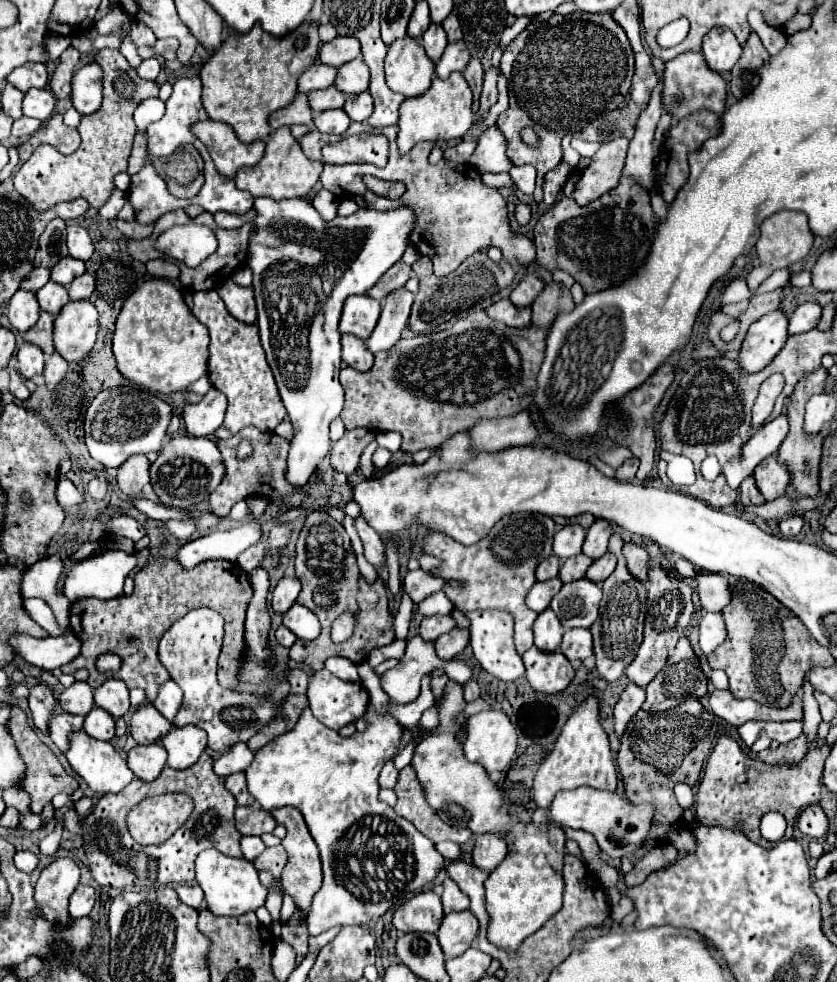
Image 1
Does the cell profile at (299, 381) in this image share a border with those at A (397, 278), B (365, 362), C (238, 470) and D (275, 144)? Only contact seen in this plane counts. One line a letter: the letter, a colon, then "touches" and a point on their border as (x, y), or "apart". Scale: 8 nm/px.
A: touches (383, 274)
B: touches (341, 350)
C: touches (286, 468)
D: touches (278, 199)

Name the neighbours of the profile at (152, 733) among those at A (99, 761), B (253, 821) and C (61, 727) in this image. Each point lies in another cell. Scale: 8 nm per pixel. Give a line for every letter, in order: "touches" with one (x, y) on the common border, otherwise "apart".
A: apart
B: apart
C: apart

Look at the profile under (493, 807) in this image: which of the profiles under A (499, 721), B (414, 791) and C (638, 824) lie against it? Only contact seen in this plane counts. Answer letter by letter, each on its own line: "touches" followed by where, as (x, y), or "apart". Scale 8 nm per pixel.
A: touches (475, 762)
B: touches (433, 807)
C: touches (557, 824)

